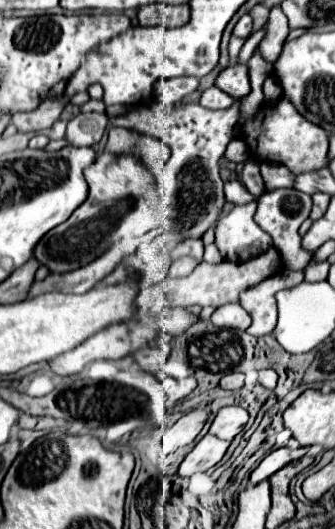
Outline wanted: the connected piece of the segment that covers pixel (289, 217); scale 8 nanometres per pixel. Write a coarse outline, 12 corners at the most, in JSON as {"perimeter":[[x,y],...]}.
{"perimeter":[[295,189],[263,193],[255,221],[273,237],[287,267],[301,269],[309,253],[297,229],[311,197]]}

